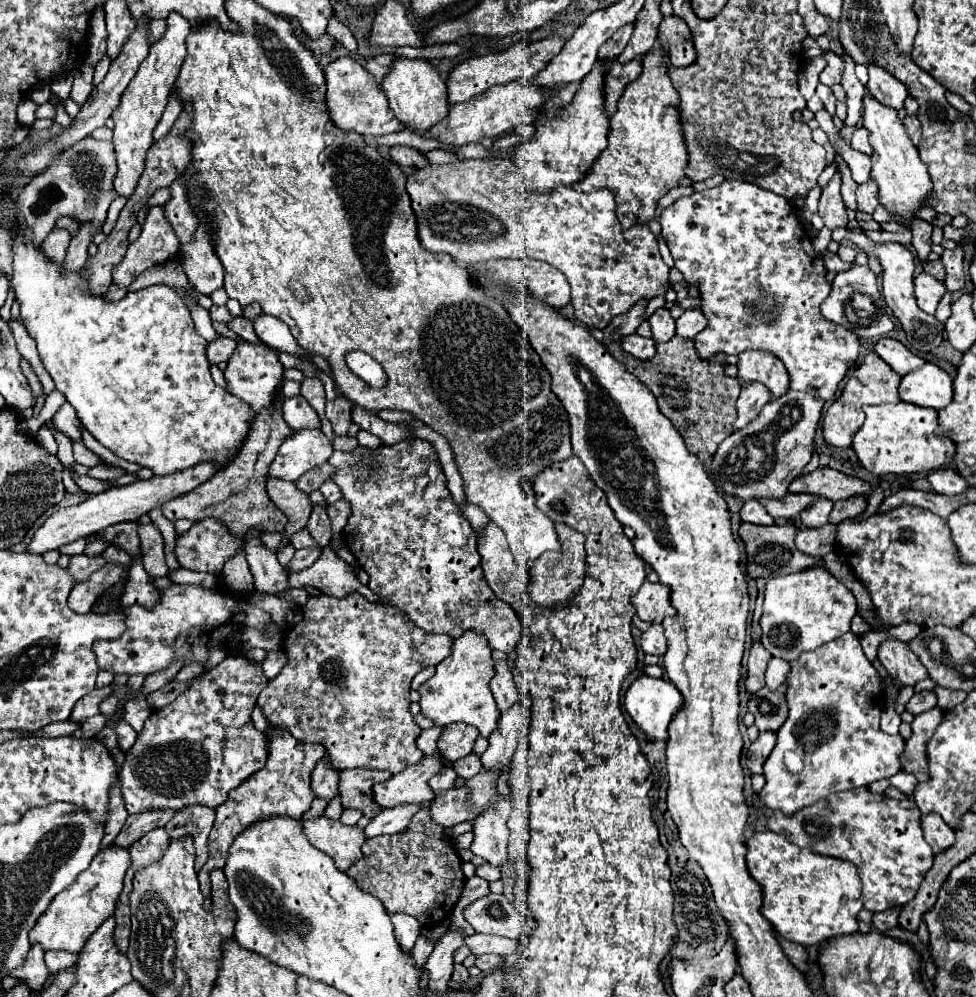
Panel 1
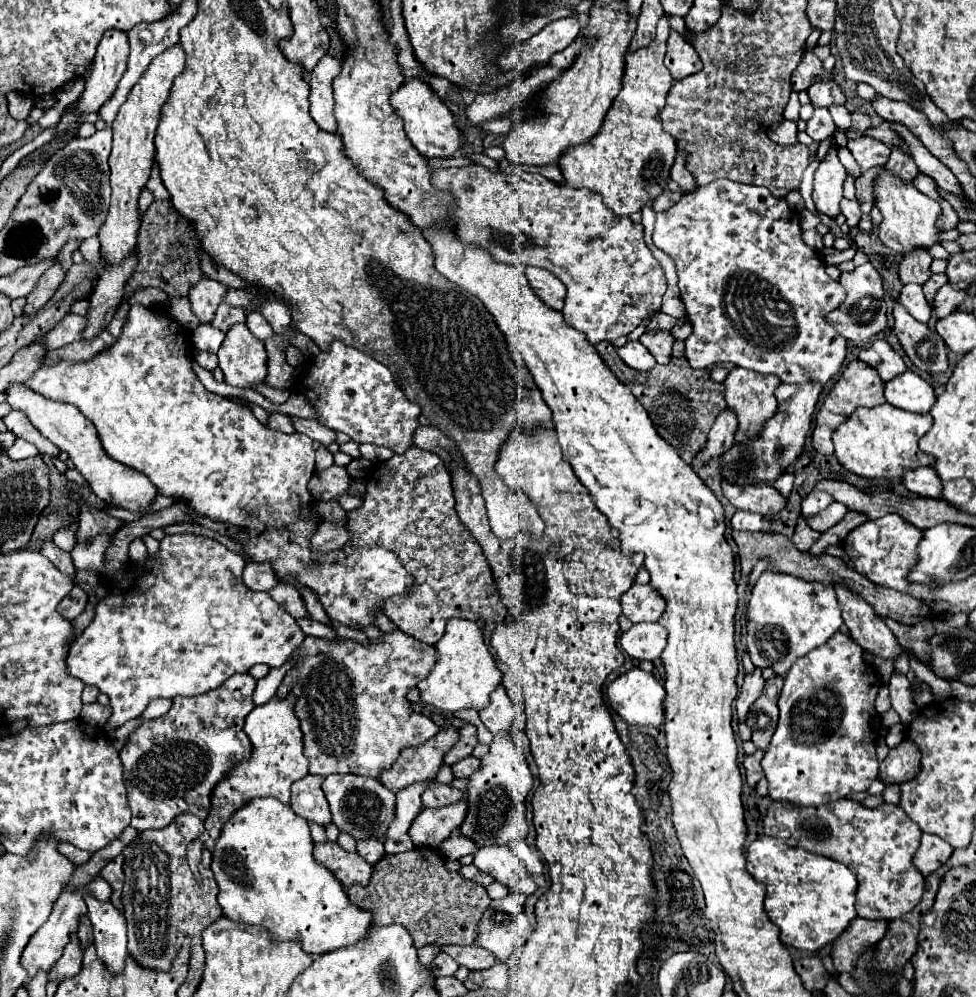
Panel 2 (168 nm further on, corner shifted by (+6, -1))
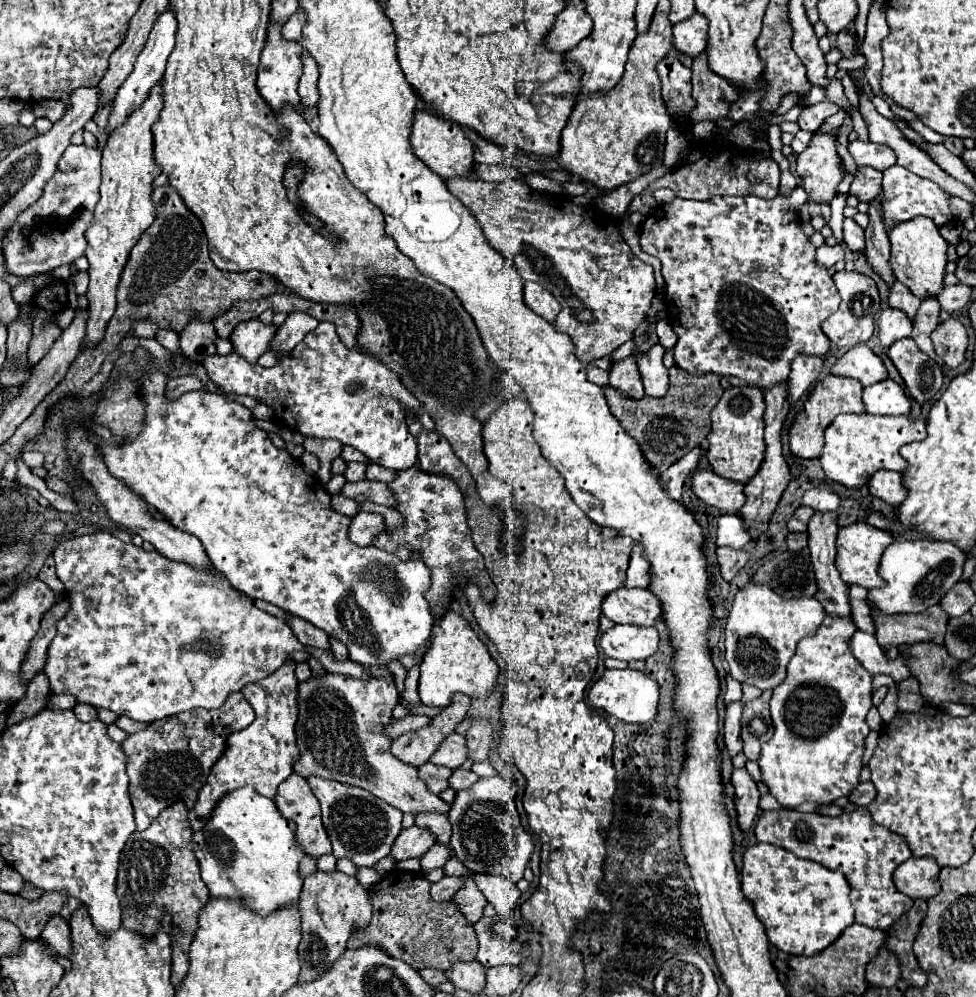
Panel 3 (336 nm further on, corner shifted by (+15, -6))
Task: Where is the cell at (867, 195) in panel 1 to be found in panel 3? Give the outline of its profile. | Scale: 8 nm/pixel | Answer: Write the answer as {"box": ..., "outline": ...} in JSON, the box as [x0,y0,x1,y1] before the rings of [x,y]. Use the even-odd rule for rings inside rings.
{"box":[850,167,882,203],"outline":[[[862,167],[858,169],[852,185],[850,185],[850,195],[858,197],[858,201],[870,203],[882,189],[882,173],[876,169]]]}

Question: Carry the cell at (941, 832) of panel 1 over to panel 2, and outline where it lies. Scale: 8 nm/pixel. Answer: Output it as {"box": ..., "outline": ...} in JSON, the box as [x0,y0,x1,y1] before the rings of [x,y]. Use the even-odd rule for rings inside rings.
{"box":[913,834,953,878],"outline":[[[923,834],[921,846],[913,856],[913,864],[923,874],[923,878],[927,878],[937,868],[941,868],[949,860],[951,854],[953,854],[953,848],[949,848],[949,844],[945,844],[945,840]]]}

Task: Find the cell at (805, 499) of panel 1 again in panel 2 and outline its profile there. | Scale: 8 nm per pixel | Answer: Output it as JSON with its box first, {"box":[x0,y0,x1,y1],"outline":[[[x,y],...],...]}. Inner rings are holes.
{"box":[721,480,787,516],"outline":[[[727,480],[721,482],[725,498],[739,510],[749,510],[757,514],[771,514],[777,516],[787,500],[781,498],[781,494],[767,482],[755,482],[755,484],[731,484]]]}

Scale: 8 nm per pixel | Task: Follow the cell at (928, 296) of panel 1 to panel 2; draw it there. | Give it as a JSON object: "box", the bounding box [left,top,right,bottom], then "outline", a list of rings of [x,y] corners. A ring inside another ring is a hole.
{"box":[899,284,931,324],"outline":[[[919,284],[903,286],[901,296],[899,296],[899,304],[905,306],[907,312],[909,312],[917,322],[927,324],[927,320],[929,320],[929,316],[931,316],[931,308],[929,308],[929,302],[925,300],[923,288],[921,288]]]}

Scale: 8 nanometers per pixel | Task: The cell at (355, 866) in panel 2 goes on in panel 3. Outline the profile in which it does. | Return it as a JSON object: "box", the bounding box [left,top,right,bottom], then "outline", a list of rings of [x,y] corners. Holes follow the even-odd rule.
{"box":[300,871,372,981],"outline":[[[316,871],[304,879],[304,889],[300,893],[300,917],[302,917],[302,941],[300,941],[300,981],[312,981],[322,975],[322,971],[334,963],[346,949],[346,941],[352,927],[364,929],[372,917],[372,903],[368,889],[350,875],[342,871]]]}

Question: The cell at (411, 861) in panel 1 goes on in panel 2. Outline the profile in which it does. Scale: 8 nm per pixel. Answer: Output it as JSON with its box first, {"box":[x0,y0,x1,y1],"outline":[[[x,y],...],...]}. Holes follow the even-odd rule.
{"box":[349,848,491,948],"outline":[[[415,848],[405,854],[391,854],[381,858],[373,866],[373,880],[369,886],[353,886],[349,888],[349,900],[353,906],[367,910],[373,914],[371,924],[373,926],[389,926],[389,924],[401,924],[413,938],[415,948],[423,946],[447,946],[447,944],[457,944],[457,946],[471,946],[477,940],[477,926],[481,922],[481,916],[485,908],[489,908],[491,900],[485,892],[483,886],[469,884],[469,880],[461,880],[457,872],[449,872],[445,868],[445,862],[441,854],[433,848]]]}

